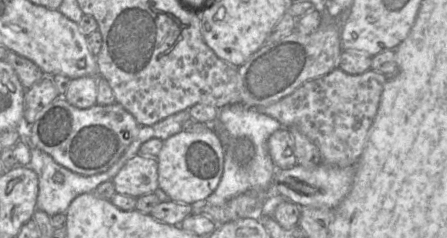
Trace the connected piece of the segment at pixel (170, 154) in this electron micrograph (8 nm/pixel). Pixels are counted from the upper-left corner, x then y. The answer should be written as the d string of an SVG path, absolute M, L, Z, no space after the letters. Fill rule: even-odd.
M181 131L163 141L156 157L158 185L172 201L193 204L210 196L221 180L224 169L224 147L215 131Z

